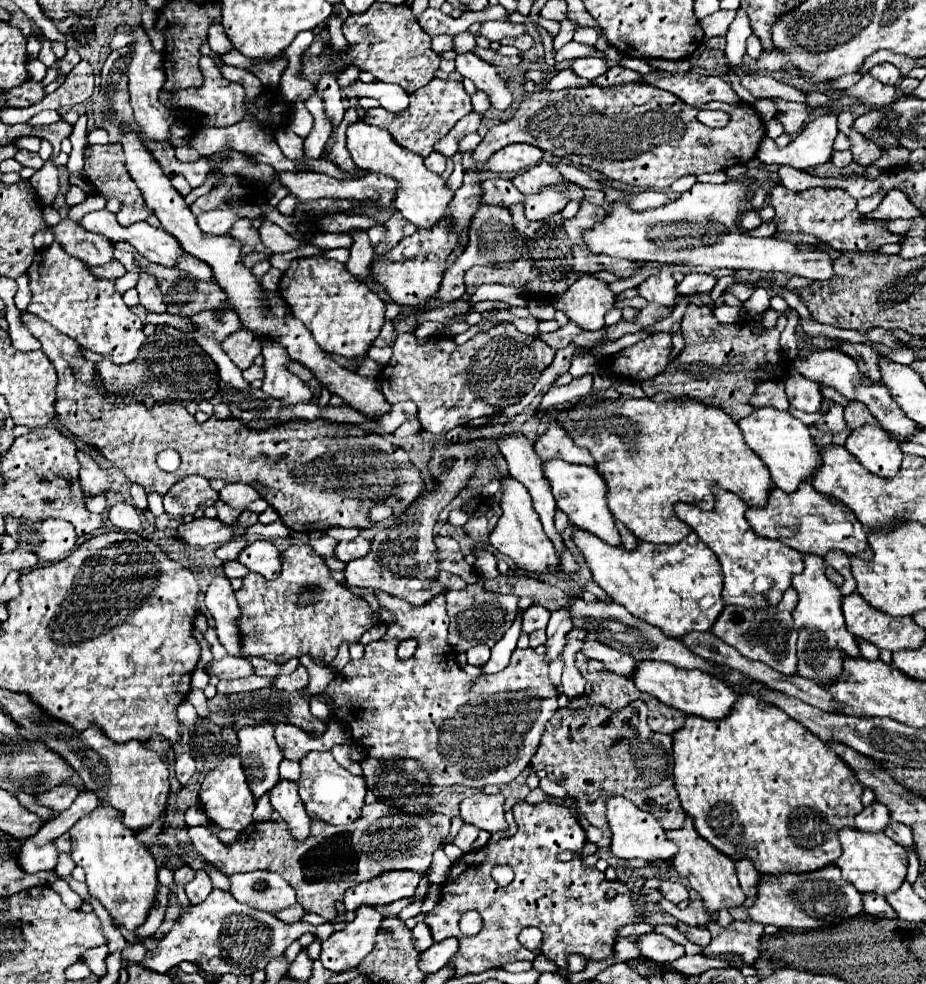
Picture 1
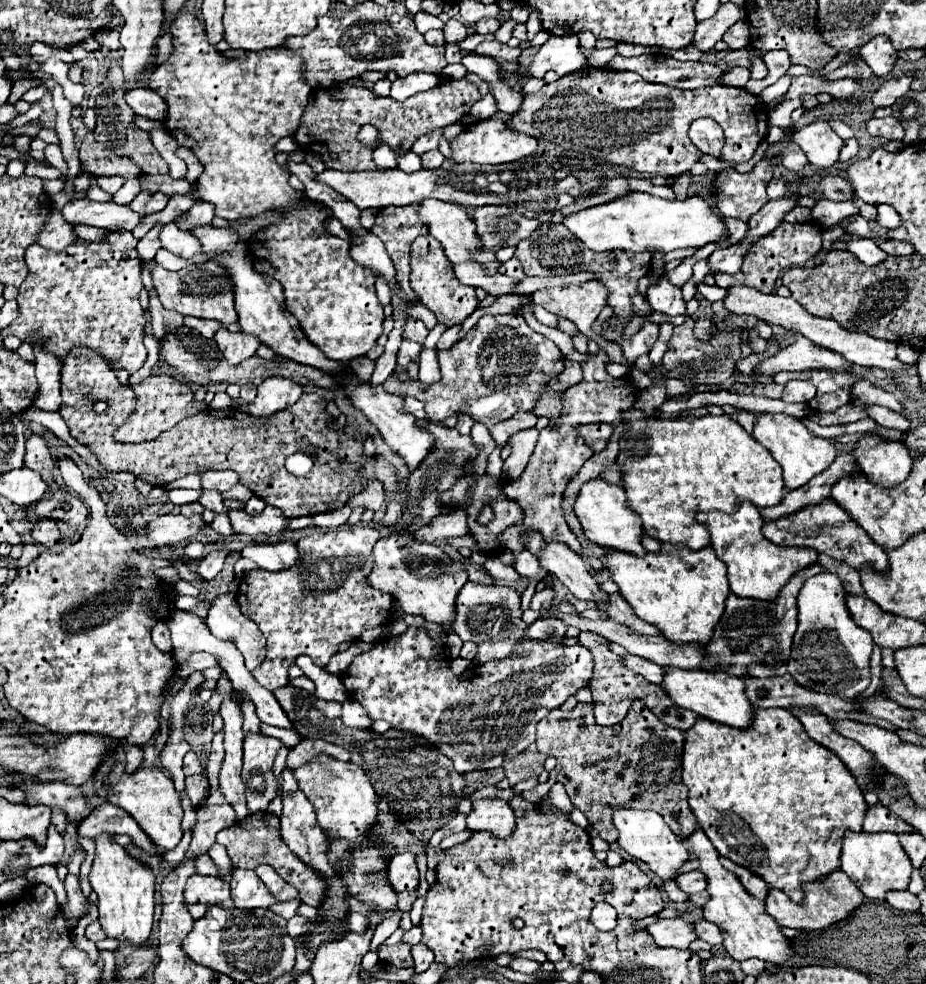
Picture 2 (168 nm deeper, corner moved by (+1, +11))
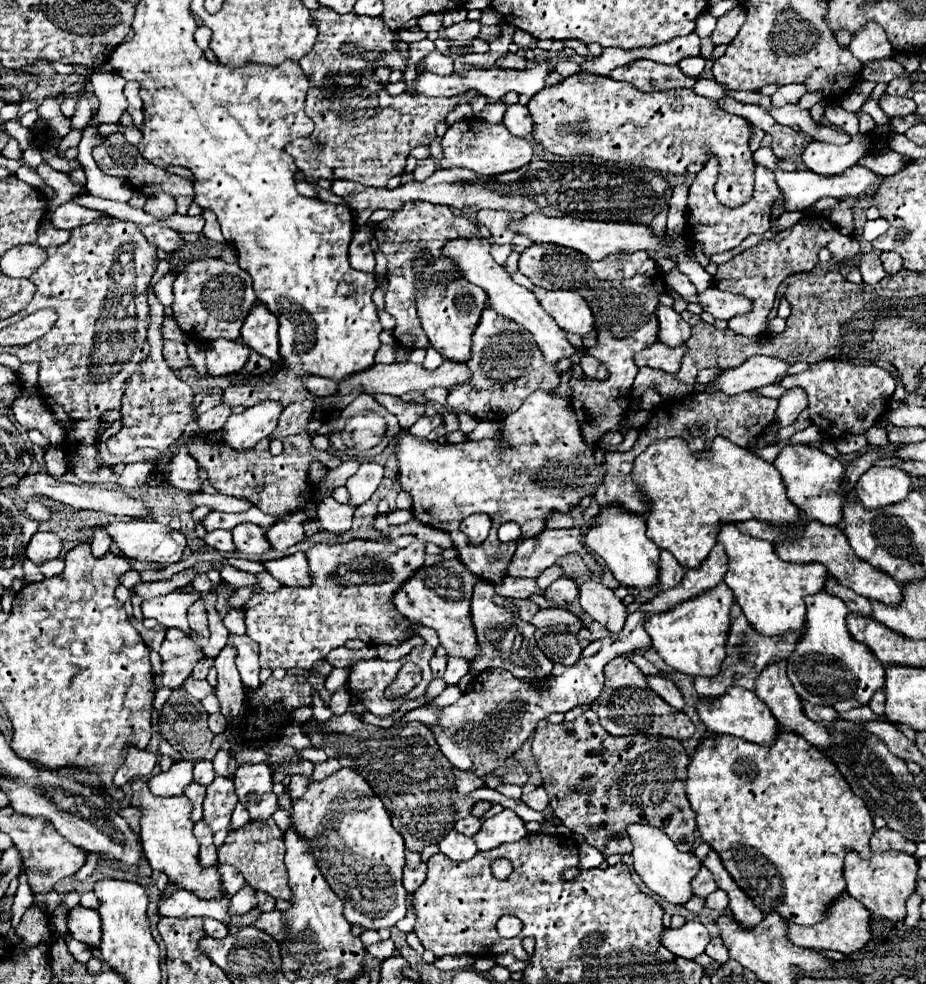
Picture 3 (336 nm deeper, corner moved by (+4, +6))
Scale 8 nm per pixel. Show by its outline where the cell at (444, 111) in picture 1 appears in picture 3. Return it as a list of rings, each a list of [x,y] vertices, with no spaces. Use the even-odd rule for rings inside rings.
[[[333,74],[327,78],[323,86],[311,86],[307,92],[305,112],[315,122],[313,136],[305,140],[293,140],[285,146],[285,150],[293,156],[297,170],[305,174],[305,180],[309,184],[317,184],[321,178],[325,180],[353,180],[365,186],[385,188],[387,180],[391,176],[401,174],[405,160],[409,152],[419,144],[431,144],[435,140],[435,126],[437,122],[445,120],[449,110],[453,110],[459,102],[471,102],[473,96],[457,96],[457,100],[445,100],[445,98],[427,98],[417,94],[397,94],[391,96],[385,88],[381,88],[377,94],[373,94],[373,88],[369,88],[369,80],[353,80],[349,74]],[[315,138],[323,142],[323,146],[315,146]]]

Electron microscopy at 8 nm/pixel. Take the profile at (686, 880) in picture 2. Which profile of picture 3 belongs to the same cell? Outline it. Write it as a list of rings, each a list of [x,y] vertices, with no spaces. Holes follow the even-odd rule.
[[[703,866],[701,868],[701,872],[693,878],[693,892],[695,892],[695,896],[703,896],[703,898],[707,898],[711,892],[715,892],[717,890],[717,884],[715,884],[715,880],[713,880],[713,874]]]

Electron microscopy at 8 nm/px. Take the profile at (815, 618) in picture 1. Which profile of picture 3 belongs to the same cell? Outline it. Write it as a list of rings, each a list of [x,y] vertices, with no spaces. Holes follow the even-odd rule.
[[[819,592],[805,598],[807,622],[801,640],[789,654],[787,676],[801,700],[811,704],[831,706],[837,712],[847,712],[851,708],[867,706],[877,690],[885,686],[885,666],[865,648],[857,644],[845,626],[849,610],[841,600]]]

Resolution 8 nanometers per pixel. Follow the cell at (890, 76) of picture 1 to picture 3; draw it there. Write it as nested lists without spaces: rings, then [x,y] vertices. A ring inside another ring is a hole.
[[[867,22],[861,30],[857,30],[851,38],[849,50],[861,62],[893,56],[893,46],[889,44],[889,40],[885,36],[885,30],[877,22]]]

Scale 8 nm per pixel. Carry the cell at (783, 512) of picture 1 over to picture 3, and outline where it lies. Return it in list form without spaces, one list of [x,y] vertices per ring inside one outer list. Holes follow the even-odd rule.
[[[805,524],[805,536],[801,540],[797,540],[797,544],[777,544],[775,552],[781,560],[785,562],[799,562],[799,564],[809,564],[809,562],[819,562],[823,564],[829,574],[833,578],[837,578],[837,582],[841,586],[851,588],[853,592],[857,592],[859,596],[865,596],[867,600],[877,600],[883,604],[899,604],[903,598],[903,590],[901,586],[885,576],[883,572],[877,572],[871,564],[865,564],[863,560],[859,560],[853,552],[853,548],[847,542],[847,536],[843,534],[841,528],[829,528],[825,524]]]

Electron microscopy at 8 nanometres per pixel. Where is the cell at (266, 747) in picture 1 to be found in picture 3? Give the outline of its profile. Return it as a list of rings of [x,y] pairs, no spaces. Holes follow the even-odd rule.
[[[267,764],[239,766],[233,778],[239,802],[247,808],[251,820],[269,820],[279,808],[273,794],[271,770]]]

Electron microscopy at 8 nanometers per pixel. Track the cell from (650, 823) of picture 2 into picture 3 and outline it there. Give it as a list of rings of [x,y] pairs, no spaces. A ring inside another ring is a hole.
[[[631,824],[627,828],[629,838],[633,842],[633,858],[635,858],[635,872],[643,880],[643,884],[657,896],[661,896],[665,902],[671,902],[675,906],[683,906],[693,898],[691,880],[697,876],[701,868],[701,860],[695,854],[683,854],[675,848],[675,844],[665,836],[659,828],[651,828],[647,824]]]

